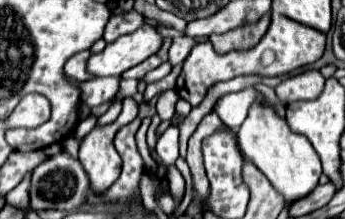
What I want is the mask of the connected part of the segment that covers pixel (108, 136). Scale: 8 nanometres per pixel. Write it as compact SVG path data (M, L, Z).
M125 99L123 113L113 123L95 125L91 133L81 139L79 161L85 167L95 191L105 191L117 181L121 173L121 157L113 145L113 137L119 127L137 117L137 109L139 105L133 99Z

